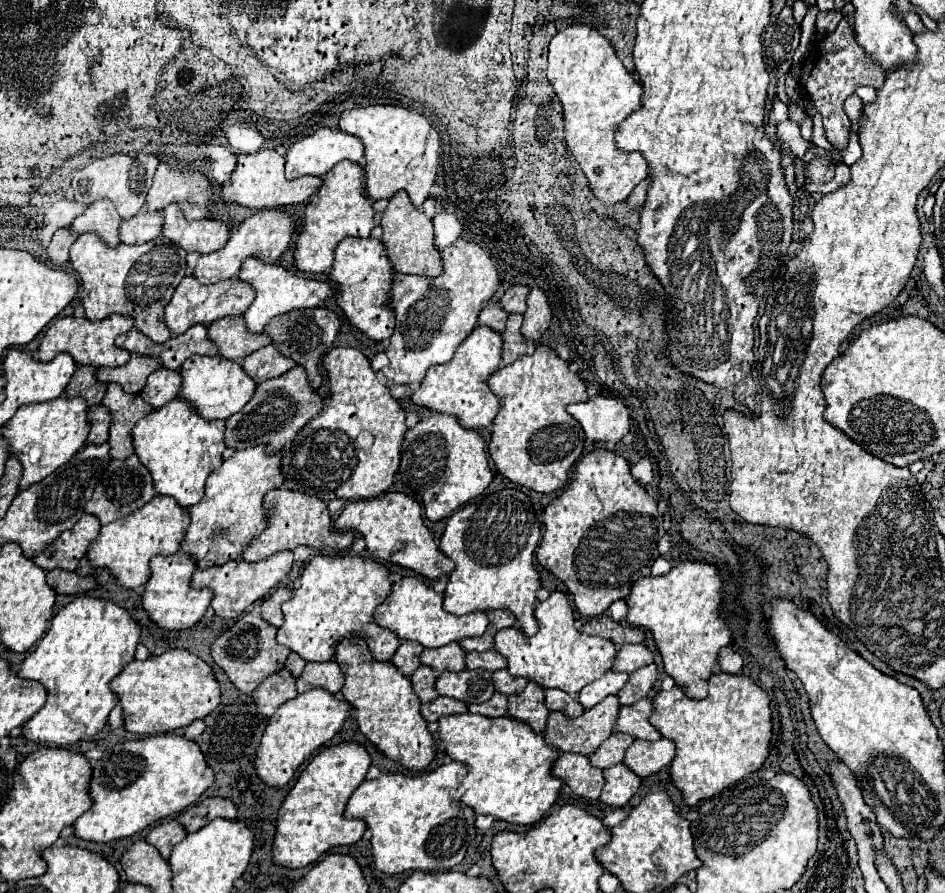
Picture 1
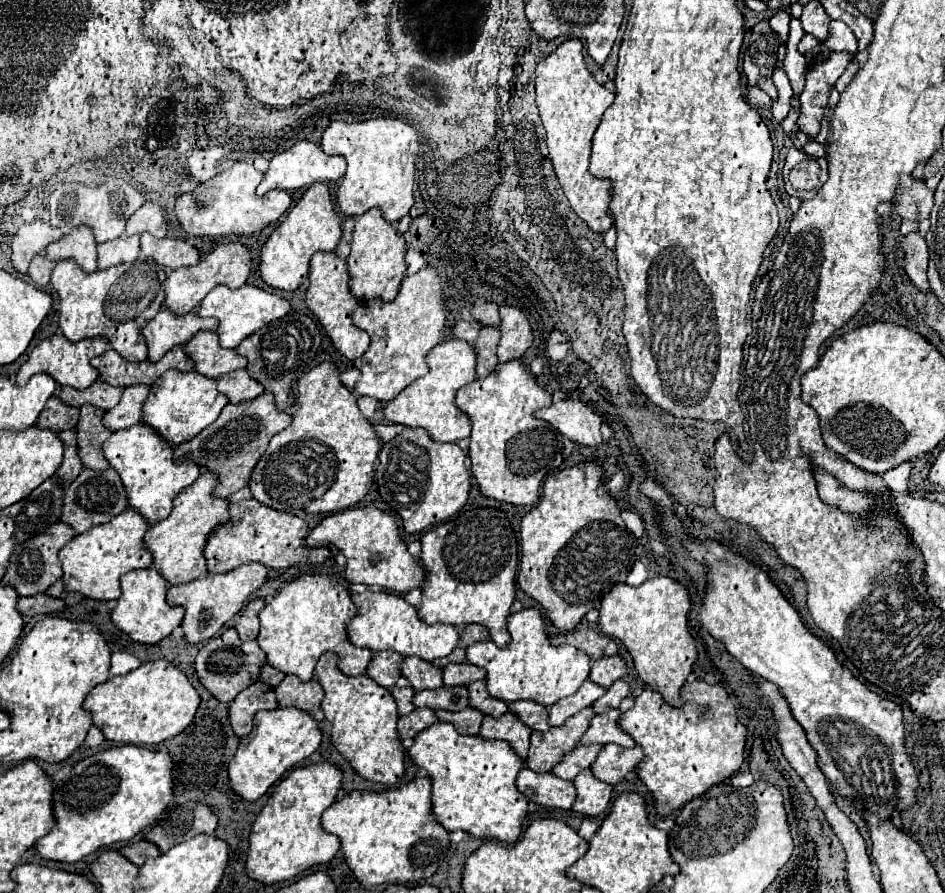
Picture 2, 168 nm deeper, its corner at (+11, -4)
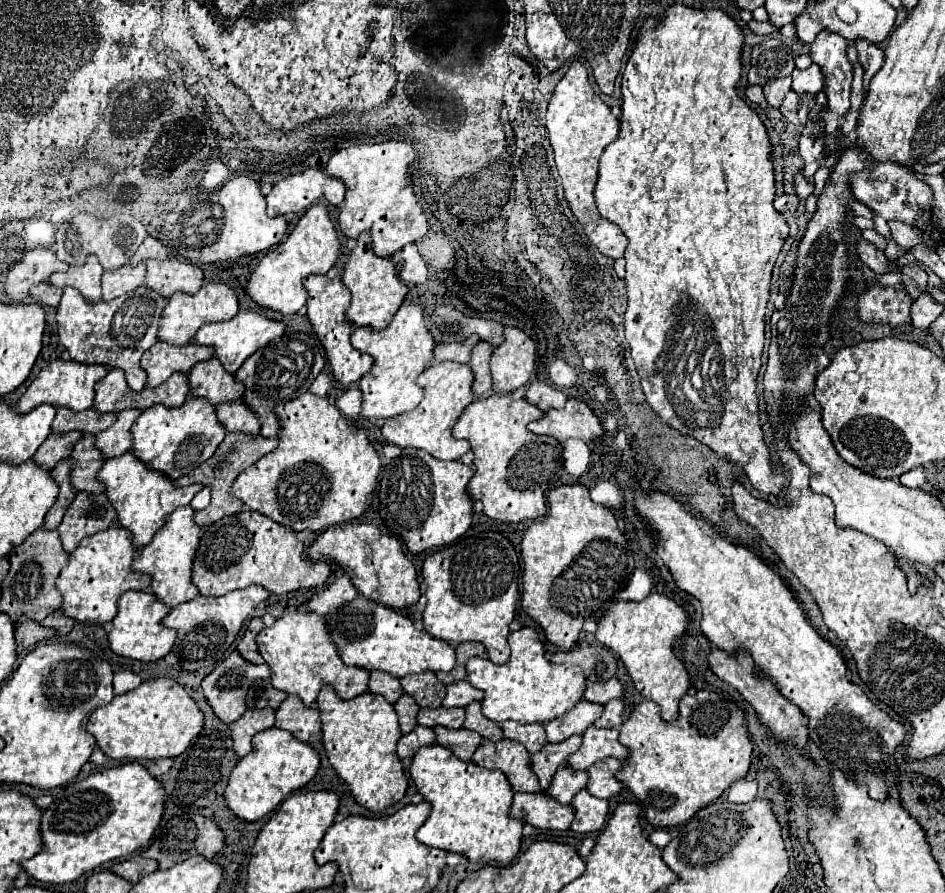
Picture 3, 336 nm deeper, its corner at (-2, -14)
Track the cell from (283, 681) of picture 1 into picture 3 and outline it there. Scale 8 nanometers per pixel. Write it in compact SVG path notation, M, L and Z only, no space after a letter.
M253 708L247 710L239 720L229 724L231 728L231 738L233 738L233 750L237 752L239 758L247 756L251 752L251 740L257 732L267 730L275 724L275 710L267 708Z

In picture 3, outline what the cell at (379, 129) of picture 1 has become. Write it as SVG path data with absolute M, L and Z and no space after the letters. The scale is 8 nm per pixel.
M389 140L379 144L361 144L339 150L327 162L327 174L341 178L347 186L345 204L339 212L339 226L349 238L371 230L377 256L391 256L409 242L417 242L427 234L427 218L415 200L411 184L411 164L415 150L409 142Z

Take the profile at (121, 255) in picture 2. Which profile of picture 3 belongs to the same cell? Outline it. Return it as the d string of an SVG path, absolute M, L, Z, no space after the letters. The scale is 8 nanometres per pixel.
M139 262L137 266L125 264L117 270L105 270L103 272L103 300L113 300L121 294L127 294L129 290L135 290L145 282L145 262Z

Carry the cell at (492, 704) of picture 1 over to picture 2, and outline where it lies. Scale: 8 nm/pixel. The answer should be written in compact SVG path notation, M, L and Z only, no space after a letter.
M466 708L466 710L460 710L460 712L446 712L446 710L438 710L434 712L436 718L440 722L450 722L454 724L454 728L460 732L460 734L466 734L466 736L476 736L478 730L480 730L480 724L482 724L482 712L476 712L472 708Z

